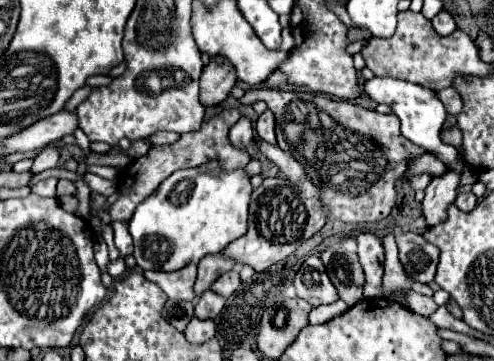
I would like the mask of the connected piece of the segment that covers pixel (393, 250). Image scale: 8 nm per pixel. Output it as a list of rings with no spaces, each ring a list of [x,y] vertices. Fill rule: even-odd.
[[[389,233],[383,237],[383,247],[385,247],[385,275],[383,275],[383,295],[395,289],[411,289],[423,295],[433,295],[431,287],[425,283],[417,283],[405,275],[405,267],[401,267],[399,261],[399,251],[395,237]]]

